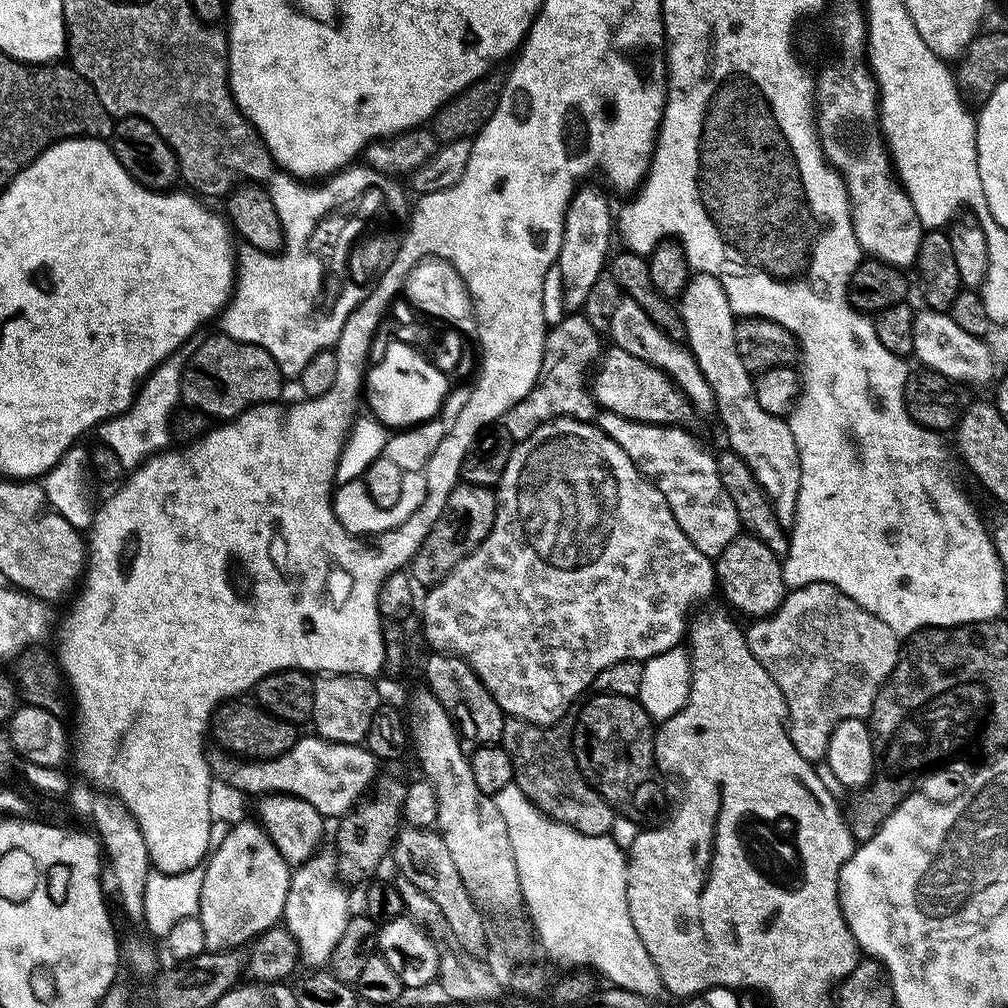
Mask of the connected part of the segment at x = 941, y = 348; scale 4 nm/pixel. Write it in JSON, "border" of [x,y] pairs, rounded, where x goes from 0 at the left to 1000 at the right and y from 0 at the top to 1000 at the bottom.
{"border":[[[922,306],[912,307],[907,317],[906,334],[908,356],[911,355],[916,364],[938,374],[939,378],[976,381],[988,369],[988,362],[977,336],[956,327],[946,319],[941,311]]]}

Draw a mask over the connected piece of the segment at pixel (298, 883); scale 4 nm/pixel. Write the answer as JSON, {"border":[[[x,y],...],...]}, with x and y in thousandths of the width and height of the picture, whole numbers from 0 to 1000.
{"border":[[[318,843],[309,849],[290,865],[284,887],[280,917],[296,935],[298,951],[306,958],[321,958],[328,953],[331,938],[335,931],[339,931],[339,923],[343,923],[347,908],[346,882],[334,870],[333,850],[334,846],[329,843]]]}

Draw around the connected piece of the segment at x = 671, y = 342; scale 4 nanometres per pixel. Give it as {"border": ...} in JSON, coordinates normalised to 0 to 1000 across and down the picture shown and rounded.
{"border":[[[616,295],[615,301],[609,306],[608,314],[603,324],[603,333],[607,335],[606,340],[610,344],[639,357],[662,371],[671,380],[673,386],[680,391],[693,412],[702,411],[705,408],[707,410],[711,406],[707,384],[700,379],[695,364],[692,363],[691,357],[682,342],[679,342],[666,330],[657,328],[628,297]]]}

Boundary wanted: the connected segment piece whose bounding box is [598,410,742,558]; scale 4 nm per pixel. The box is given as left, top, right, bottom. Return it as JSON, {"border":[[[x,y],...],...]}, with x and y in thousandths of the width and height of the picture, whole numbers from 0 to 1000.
{"border":[[[596,408],[593,413],[595,426],[621,450],[625,450],[625,458],[633,462],[633,466],[646,476],[648,482],[661,494],[665,506],[669,510],[669,518],[677,522],[677,530],[696,546],[696,550],[707,554],[714,552],[724,538],[728,538],[730,532],[735,531],[736,525],[732,506],[728,506],[728,498],[724,498],[724,490],[720,490],[720,482],[716,482],[716,474],[712,471],[712,462],[710,461],[710,452],[702,449],[694,441],[694,437],[690,433],[686,433],[684,426],[679,423],[664,423],[662,421],[638,421],[635,418],[627,418],[625,415],[615,414],[611,410]]]}

